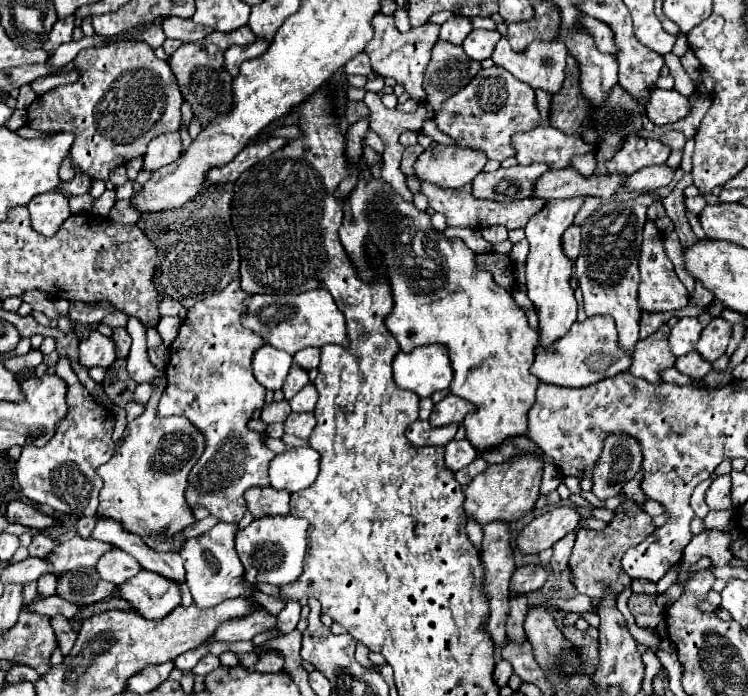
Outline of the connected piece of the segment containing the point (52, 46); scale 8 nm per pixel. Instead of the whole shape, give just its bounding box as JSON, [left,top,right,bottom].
[44,16,74,54]

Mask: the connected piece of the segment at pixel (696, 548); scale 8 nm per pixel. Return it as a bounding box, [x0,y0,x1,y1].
[680,530,732,580]

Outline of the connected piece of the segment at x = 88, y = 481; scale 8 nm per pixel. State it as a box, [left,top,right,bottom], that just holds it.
[16,357,114,518]

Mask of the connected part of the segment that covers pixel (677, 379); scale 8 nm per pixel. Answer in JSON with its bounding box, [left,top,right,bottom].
[662,368,692,386]

